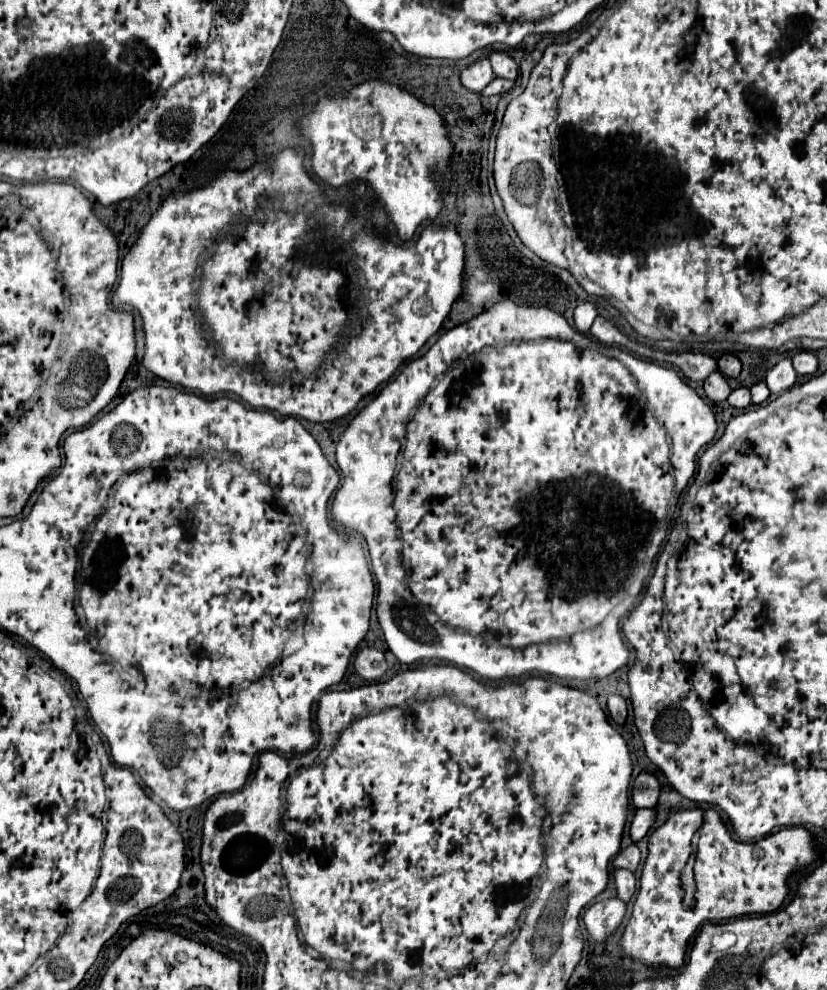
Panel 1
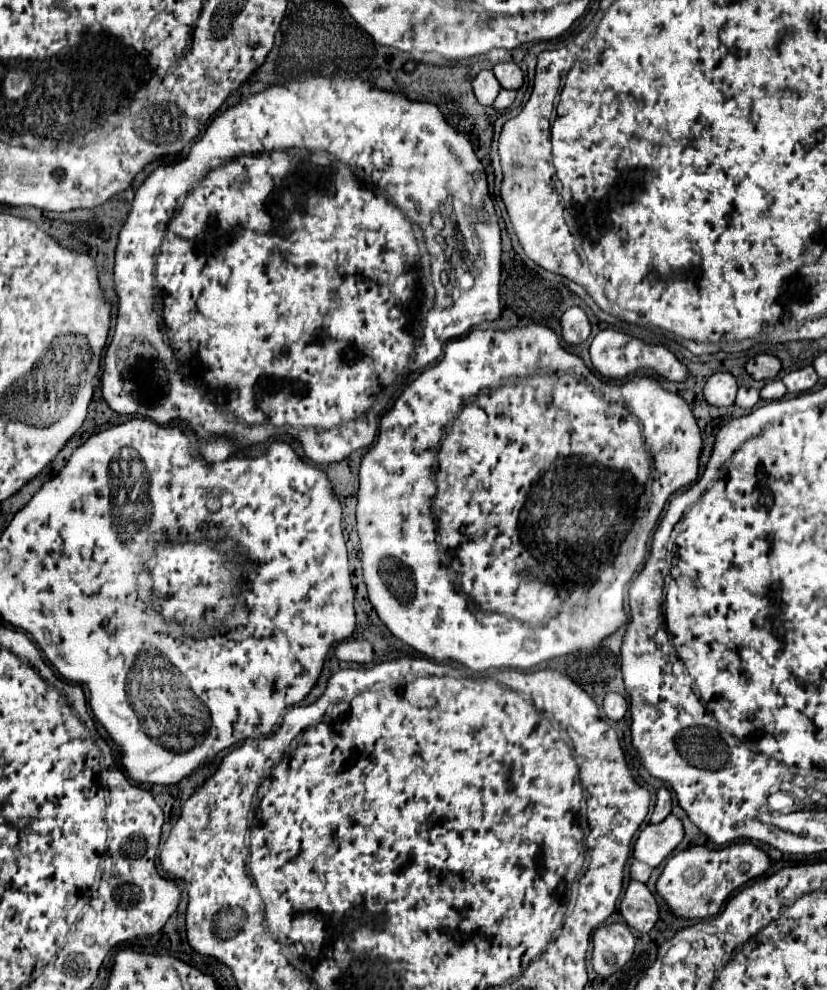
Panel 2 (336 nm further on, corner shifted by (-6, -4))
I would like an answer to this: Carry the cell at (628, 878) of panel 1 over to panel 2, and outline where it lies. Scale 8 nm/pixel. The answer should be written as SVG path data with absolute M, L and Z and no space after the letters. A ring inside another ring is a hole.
M632 879L620 901L620 913L632 929L648 933L658 921L656 897L648 891L646 885Z

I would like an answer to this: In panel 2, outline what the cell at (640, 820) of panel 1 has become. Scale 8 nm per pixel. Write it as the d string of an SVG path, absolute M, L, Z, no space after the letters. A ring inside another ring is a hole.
M668 815L662 823L646 825L634 843L634 857L650 867L658 867L684 839L684 827L678 817Z

